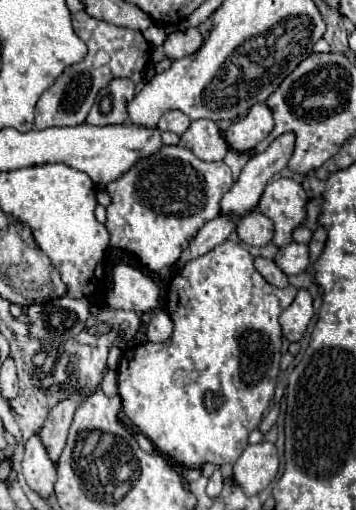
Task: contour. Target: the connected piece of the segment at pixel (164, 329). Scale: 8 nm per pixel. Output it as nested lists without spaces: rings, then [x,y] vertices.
[[[157,310],[151,316],[151,322],[147,326],[147,340],[149,342],[167,342],[173,334],[173,322],[165,310]]]

